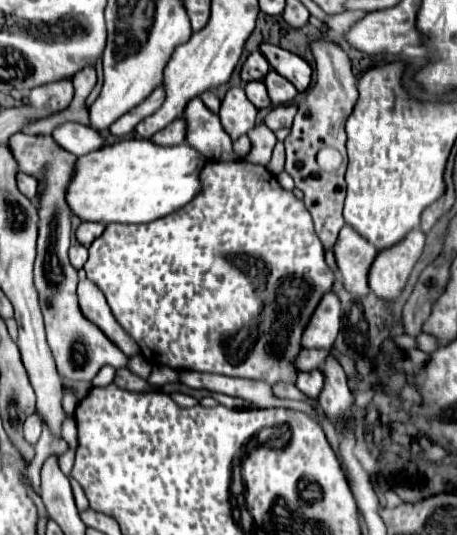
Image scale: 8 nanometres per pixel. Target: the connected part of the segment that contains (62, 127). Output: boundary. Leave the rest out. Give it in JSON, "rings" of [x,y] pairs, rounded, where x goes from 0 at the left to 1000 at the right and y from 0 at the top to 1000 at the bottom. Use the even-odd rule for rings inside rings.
{"rings":[[[173,228],[129,232],[116,239],[112,254],[129,273],[138,273],[164,292],[186,292],[225,273],[221,250],[212,250],[208,243],[195,243],[195,236],[182,236]]]}

